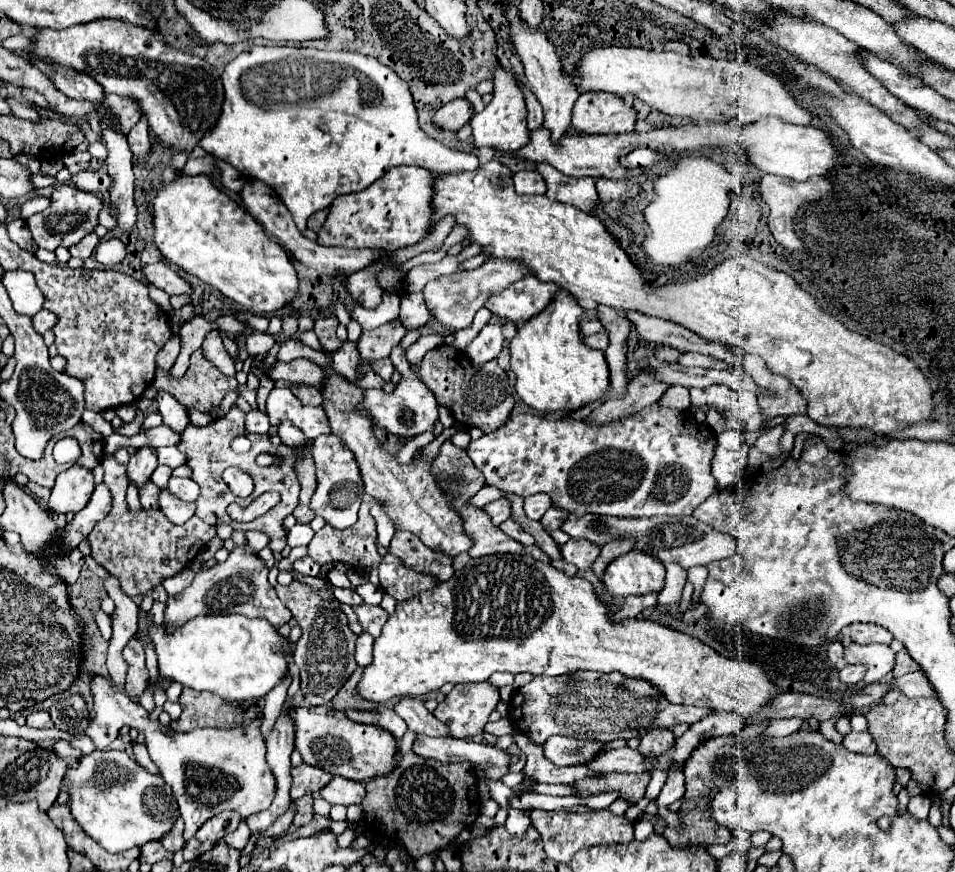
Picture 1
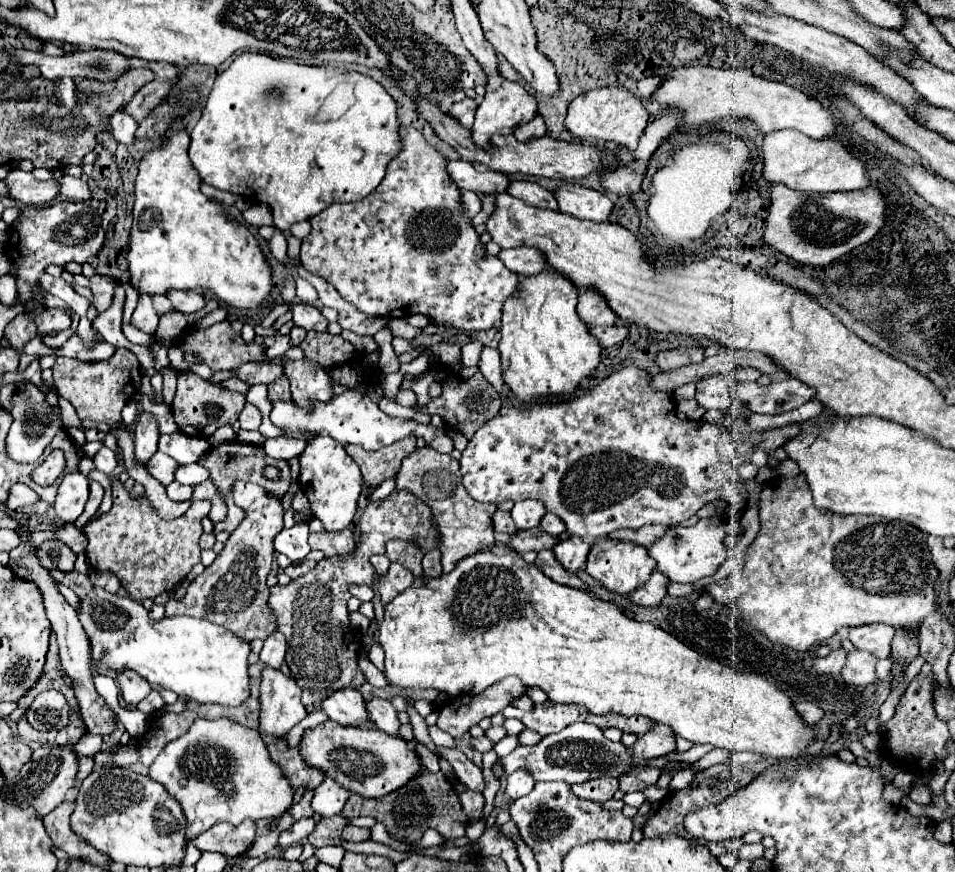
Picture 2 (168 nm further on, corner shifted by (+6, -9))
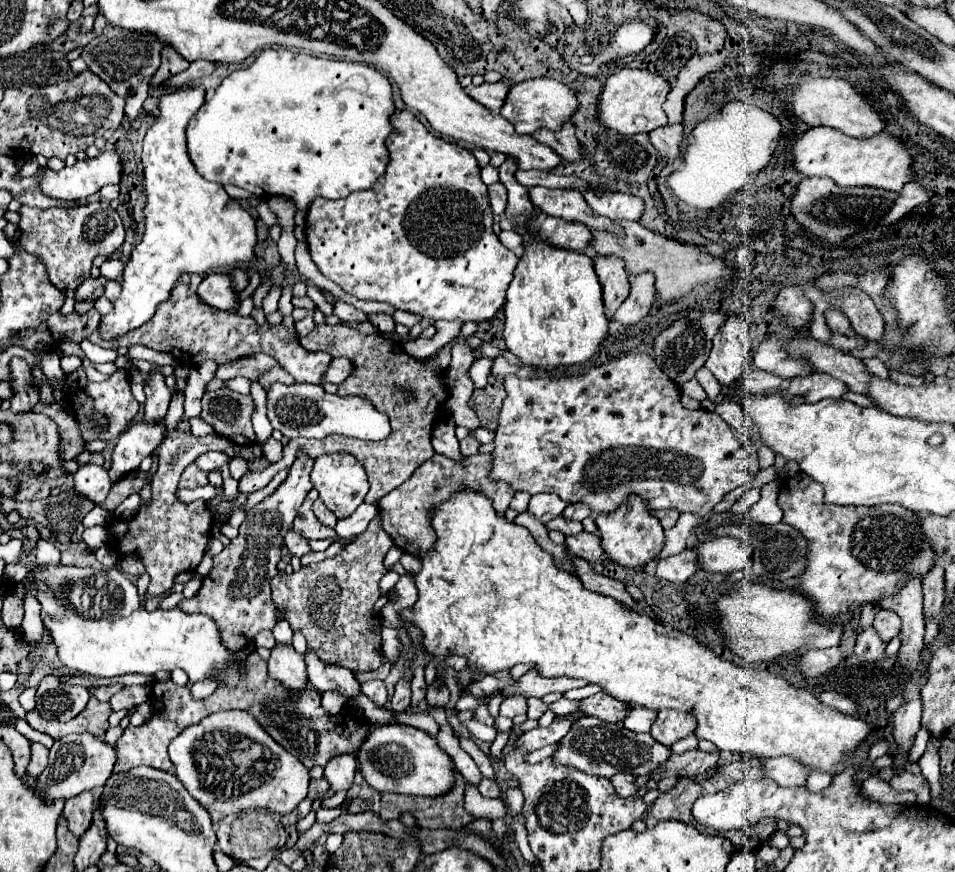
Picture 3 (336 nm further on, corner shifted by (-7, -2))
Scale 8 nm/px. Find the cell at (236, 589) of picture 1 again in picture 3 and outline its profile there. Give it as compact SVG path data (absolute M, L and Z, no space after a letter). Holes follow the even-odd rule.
M304 452L296 454L296 460L288 472L288 480L276 490L276 494L268 496L246 512L246 520L240 526L240 534L214 558L214 568L202 580L202 586L196 596L180 602L180 608L184 612L206 614L218 626L222 626L222 642L230 650L242 650L252 646L254 636L260 630L272 630L276 624L276 606L270 598L270 580L278 574L276 564L280 560L284 534L292 528L296 510L304 502L306 494L312 490L312 466L314 458ZM254 576L256 586L252 586Z

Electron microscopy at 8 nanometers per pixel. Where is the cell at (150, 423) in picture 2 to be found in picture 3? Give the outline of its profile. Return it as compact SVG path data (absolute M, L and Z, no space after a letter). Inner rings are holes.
M156 368L150 372L150 376L144 382L144 394L146 394L144 402L146 420L162 420L162 416L166 416L168 412L172 390L166 386L164 376Z

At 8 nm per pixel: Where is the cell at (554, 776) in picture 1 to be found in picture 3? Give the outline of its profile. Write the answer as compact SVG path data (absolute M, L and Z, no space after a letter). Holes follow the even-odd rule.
M616 774L612 776L612 784L616 788L616 792L622 796L622 798L630 798L636 794L636 778L632 774Z

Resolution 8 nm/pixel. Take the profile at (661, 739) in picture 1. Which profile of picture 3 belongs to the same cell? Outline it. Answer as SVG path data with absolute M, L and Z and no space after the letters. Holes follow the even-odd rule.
M660 710L656 722L652 724L652 738L664 746L672 746L674 742L686 738L688 734L694 734L696 730L696 718L686 712L676 710Z

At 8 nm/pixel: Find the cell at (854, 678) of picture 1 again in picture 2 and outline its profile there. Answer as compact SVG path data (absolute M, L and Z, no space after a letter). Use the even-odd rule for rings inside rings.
M853 649L849 653L847 665L841 671L845 683L855 685L855 687L865 687L865 685L875 683L877 681L877 677L875 677L875 665L877 665L877 661L879 659L875 655L867 653L867 651Z

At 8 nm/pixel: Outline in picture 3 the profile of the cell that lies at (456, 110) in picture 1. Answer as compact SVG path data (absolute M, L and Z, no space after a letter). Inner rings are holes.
M496 82L496 84L480 84L480 86L470 86L466 92L480 104L488 106L492 112L498 112L506 100L506 94L510 90L510 84L506 82Z

